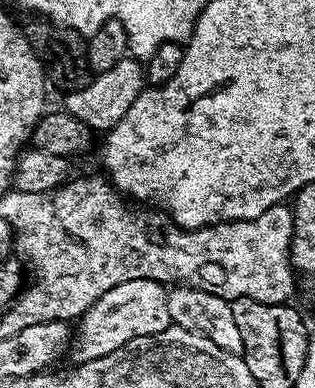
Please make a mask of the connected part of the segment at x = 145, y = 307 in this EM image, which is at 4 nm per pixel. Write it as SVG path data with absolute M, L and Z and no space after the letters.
M135 280L122 282L122 286L114 286L114 290L102 294L102 298L98 298L98 302L94 302L94 306L90 306L90 310L86 310L78 321L80 332L78 328L74 340L75 359L83 362L102 358L134 338L166 330L172 324L168 293L169 289L157 280Z

